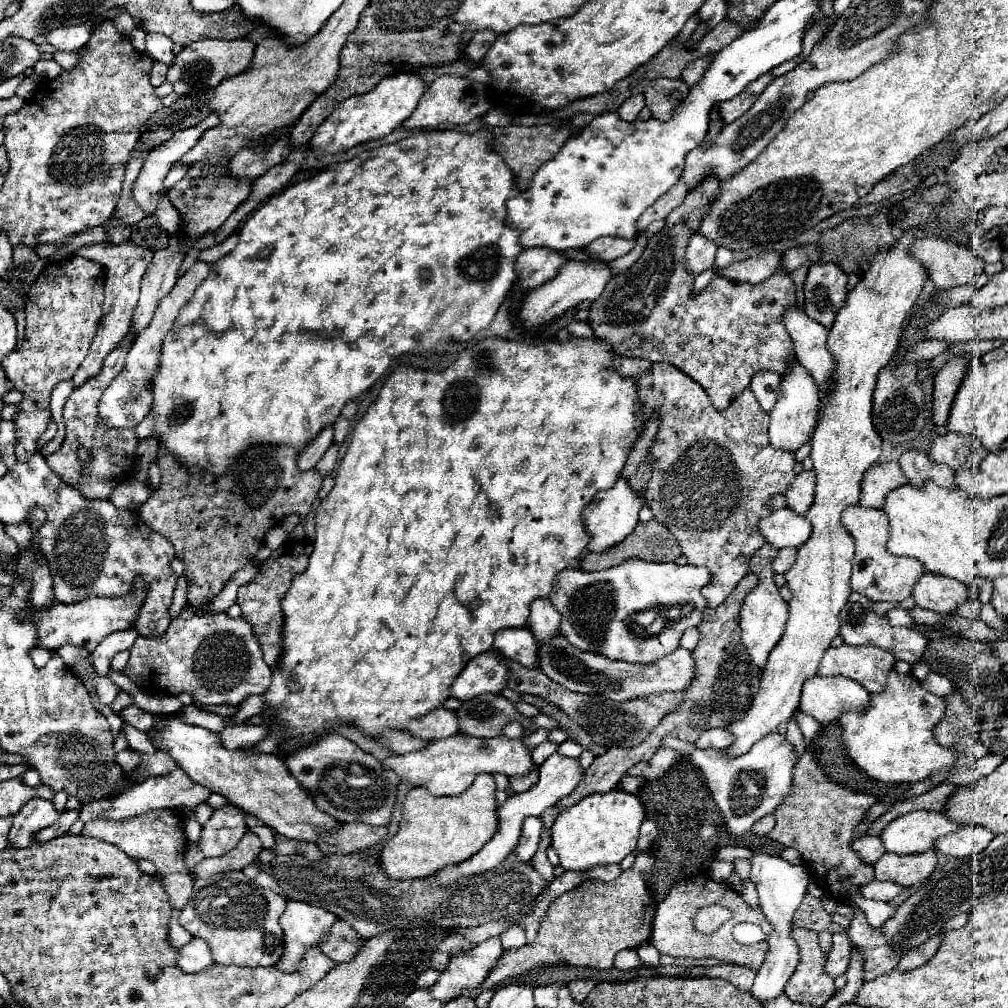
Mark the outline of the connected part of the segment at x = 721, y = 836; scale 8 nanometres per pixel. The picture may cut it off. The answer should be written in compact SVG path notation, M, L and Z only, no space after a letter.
M688 759L676 763L670 769L670 773L666 773L662 779L646 781L646 787L640 789L640 799L648 811L646 813L648 819L658 825L658 839L650 849L652 855L656 857L656 867L652 869L652 885L650 885L656 901L662 901L666 897L664 891L670 889L670 885L674 885L676 879L680 879L682 875L686 877L694 875L694 871L700 865L700 855L712 855L720 847L748 845L750 849L760 849L772 855L778 855L782 851L782 847L768 837L752 833L748 837L732 837L724 825L724 819L720 817L716 803L710 797L706 779L702 777L700 769L694 767Z

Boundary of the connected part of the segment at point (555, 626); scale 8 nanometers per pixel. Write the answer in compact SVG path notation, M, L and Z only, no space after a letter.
M536 599L530 605L528 629L538 643L550 641L552 637L560 635L560 613L556 611L556 607L552 607L550 599Z

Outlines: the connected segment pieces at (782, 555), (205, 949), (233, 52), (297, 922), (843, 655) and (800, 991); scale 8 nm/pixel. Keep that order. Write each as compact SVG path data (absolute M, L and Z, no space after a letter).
M794 547L780 549L780 551L778 551L778 557L776 557L774 563L772 563L774 571L776 571L776 573L786 573L786 571L792 567L792 563L796 563L796 553L798 553L798 549L794 549Z
M192 939L188 945L184 945L176 957L178 967L186 973L198 973L204 969L210 969L214 965L212 951L204 939Z
M204 39L198 43L190 43L182 47L182 51L176 55L176 61L168 67L166 79L174 85L176 95L190 95L198 91L200 87L212 89L220 85L222 79L234 77L242 71L250 69L254 57L254 43L246 39L236 39L236 41L216 41L216 39Z
M286 899L286 911L280 917L280 925L284 929L284 955L278 967L286 973L292 973L306 953L304 949L316 947L320 937L330 931L334 921L336 915L322 907Z
M828 647L818 673L820 675L842 675L856 683L860 683L870 693L882 693L886 685L886 677L894 667L896 659L892 653L880 647Z
M792 927L792 937L800 945L800 963L786 983L786 995L792 1001L822 1007L834 993L834 977L824 971L826 955L822 957L818 935L808 929Z

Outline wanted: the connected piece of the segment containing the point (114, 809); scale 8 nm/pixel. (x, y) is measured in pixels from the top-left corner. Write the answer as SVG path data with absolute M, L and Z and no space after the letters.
M176 767L172 773L164 775L164 777L150 777L144 783L136 783L132 785L128 791L124 791L120 797L114 799L106 799L106 801L94 801L90 805L84 805L80 811L80 819L84 823L96 819L96 817L104 817L110 821L122 821L122 819L130 819L130 817L138 817L146 811L152 809L180 809L182 813L186 811L194 811L194 807L202 801L206 801L210 797L210 789L206 789L204 785L194 783L180 767Z

